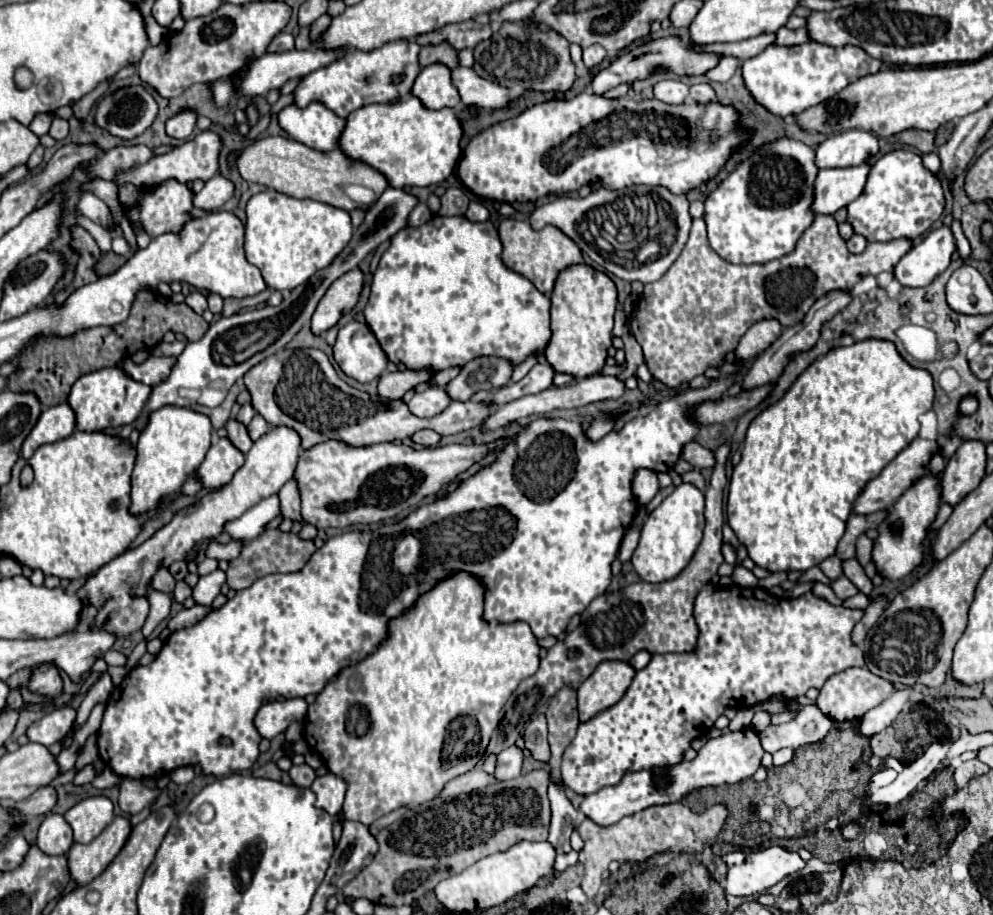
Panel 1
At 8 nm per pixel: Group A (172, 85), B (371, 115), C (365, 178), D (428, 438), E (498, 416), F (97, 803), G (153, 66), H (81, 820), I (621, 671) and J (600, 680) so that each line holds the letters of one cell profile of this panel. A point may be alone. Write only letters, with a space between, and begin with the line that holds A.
A G
B
C
D
E
F H
I J

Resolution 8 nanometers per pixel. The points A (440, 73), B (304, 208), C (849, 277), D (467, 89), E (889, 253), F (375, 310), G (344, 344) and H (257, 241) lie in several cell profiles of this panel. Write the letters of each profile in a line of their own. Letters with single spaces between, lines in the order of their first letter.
A
B H
C E
D
F
G

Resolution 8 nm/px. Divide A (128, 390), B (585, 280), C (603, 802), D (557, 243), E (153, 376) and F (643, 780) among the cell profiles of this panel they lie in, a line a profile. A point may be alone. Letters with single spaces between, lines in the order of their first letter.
A
B
C F
D
E

